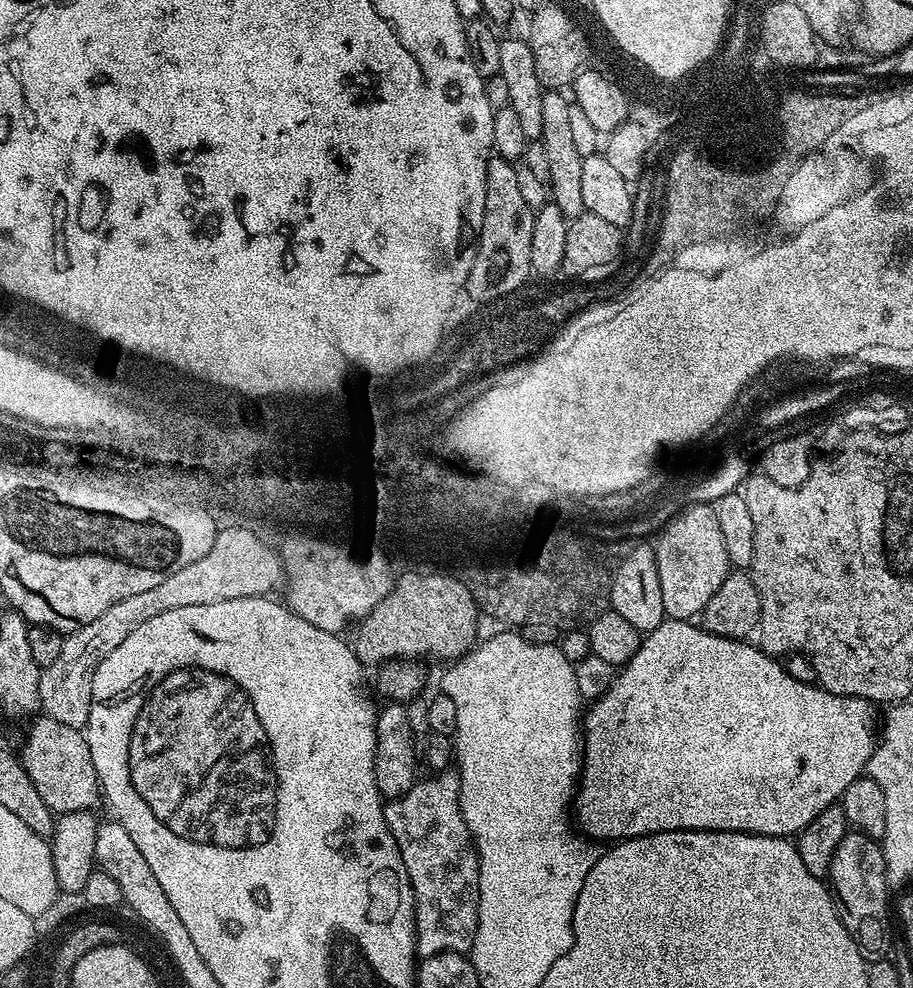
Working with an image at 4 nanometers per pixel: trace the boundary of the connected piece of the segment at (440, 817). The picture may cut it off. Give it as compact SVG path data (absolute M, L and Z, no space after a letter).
M444 770L433 776L436 776L433 780L421 779L407 793L389 799L384 805L388 829L402 854L406 874L412 883L416 903L416 952L421 957L443 952L467 953L474 942L480 909L480 857L476 854L476 845L462 818L460 777L452 770Z

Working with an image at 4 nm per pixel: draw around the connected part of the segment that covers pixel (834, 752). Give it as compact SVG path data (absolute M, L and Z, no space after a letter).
M665 620L660 623L655 630L647 633L641 639L640 649L634 654L634 658L628 661L619 669L618 675L612 681L609 689L601 697L591 701L589 710L582 720L582 775L578 781L578 791L574 797L574 820L580 823L579 831L585 837L593 841L600 842L600 839L608 840L607 842L619 842L622 840L633 840L636 836L649 836L659 832L749 832L752 836L778 836L781 838L792 838L803 832L806 825L814 822L822 810L826 810L830 805L837 803L844 791L850 786L850 782L859 780L862 773L867 769L868 759L872 757L878 743L878 716L873 701L863 700L857 696L839 696L833 692L827 692L823 686L817 686L815 683L807 684L804 680L795 680L786 669L783 668L781 661L777 657L769 656L763 647L752 644L746 644L743 639L729 639L723 634L709 632L704 626L695 628L695 623L686 620Z

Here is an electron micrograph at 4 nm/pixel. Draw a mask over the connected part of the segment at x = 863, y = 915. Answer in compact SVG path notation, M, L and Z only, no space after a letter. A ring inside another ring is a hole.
M859 830L844 833L832 864L826 873L831 891L842 909L844 925L869 957L884 958L892 944L892 932L888 929L888 879L883 847L873 837ZM832 879L832 884L831 880ZM844 907L844 908L843 908ZM872 955L872 956L871 956Z

